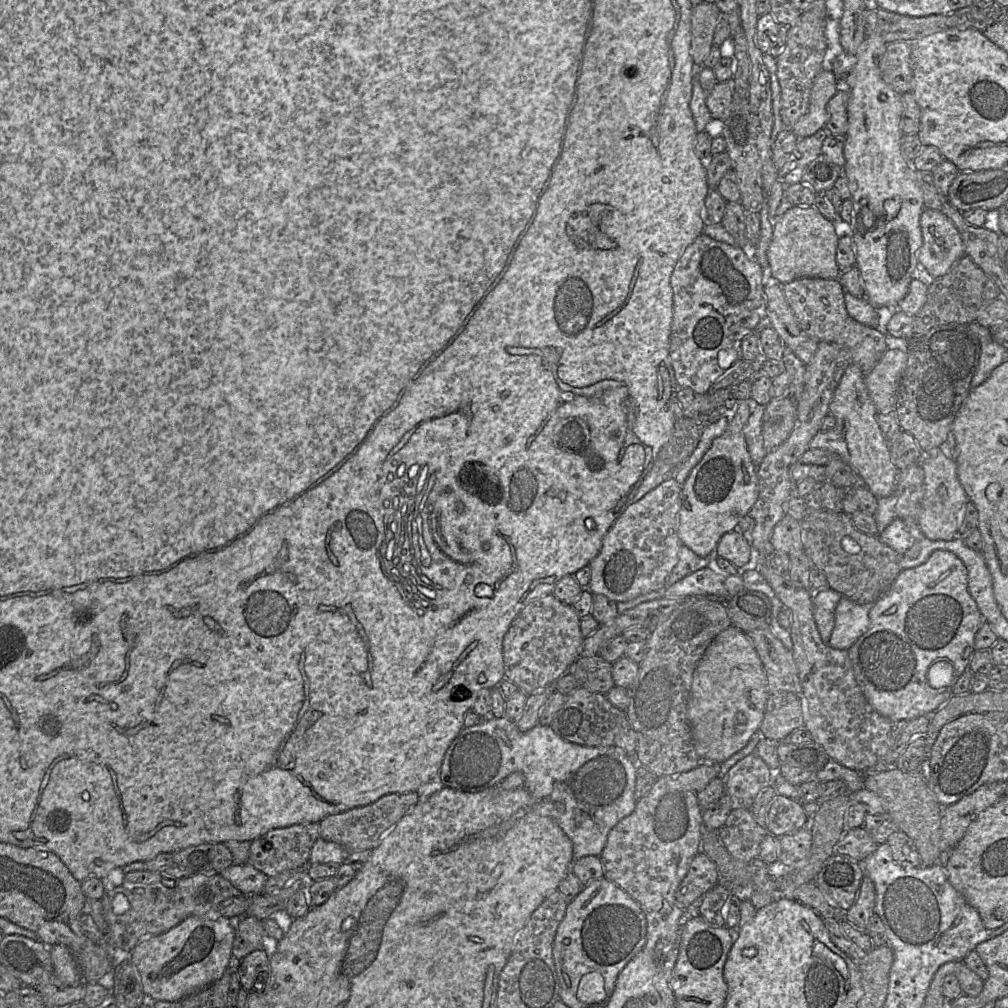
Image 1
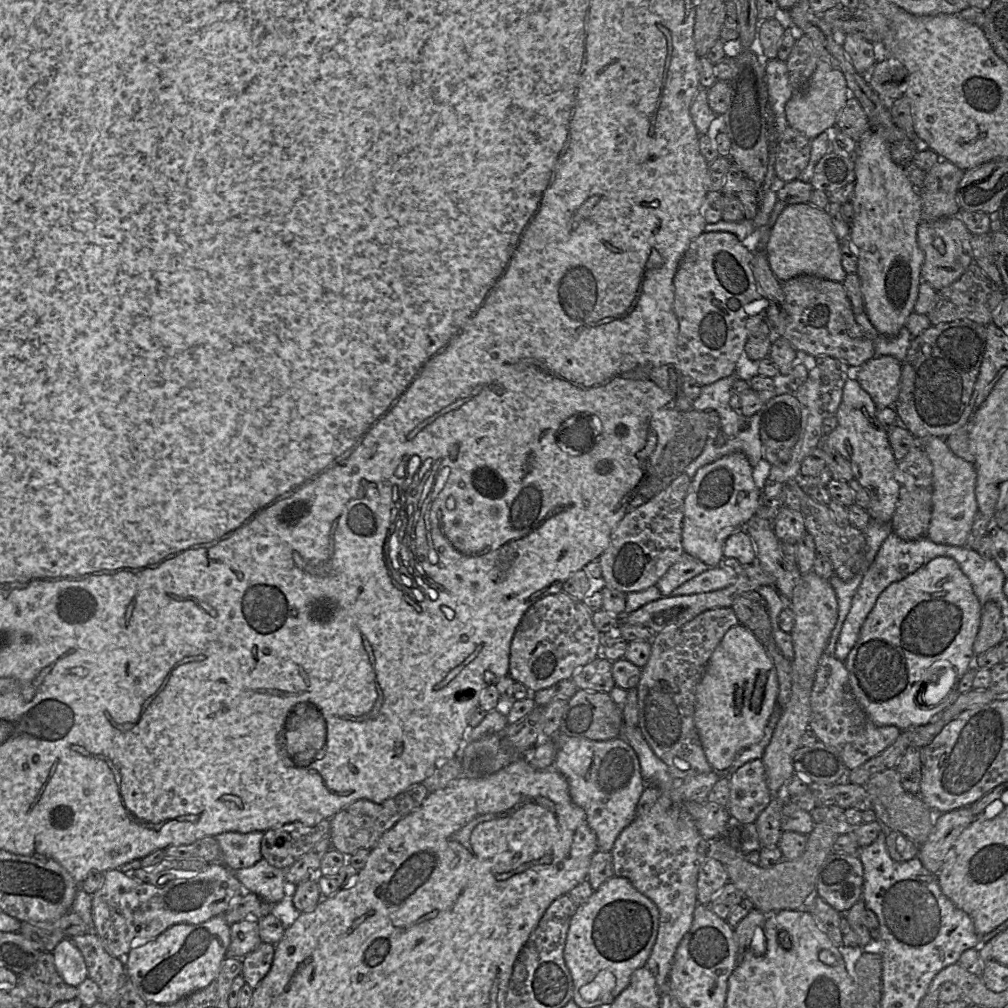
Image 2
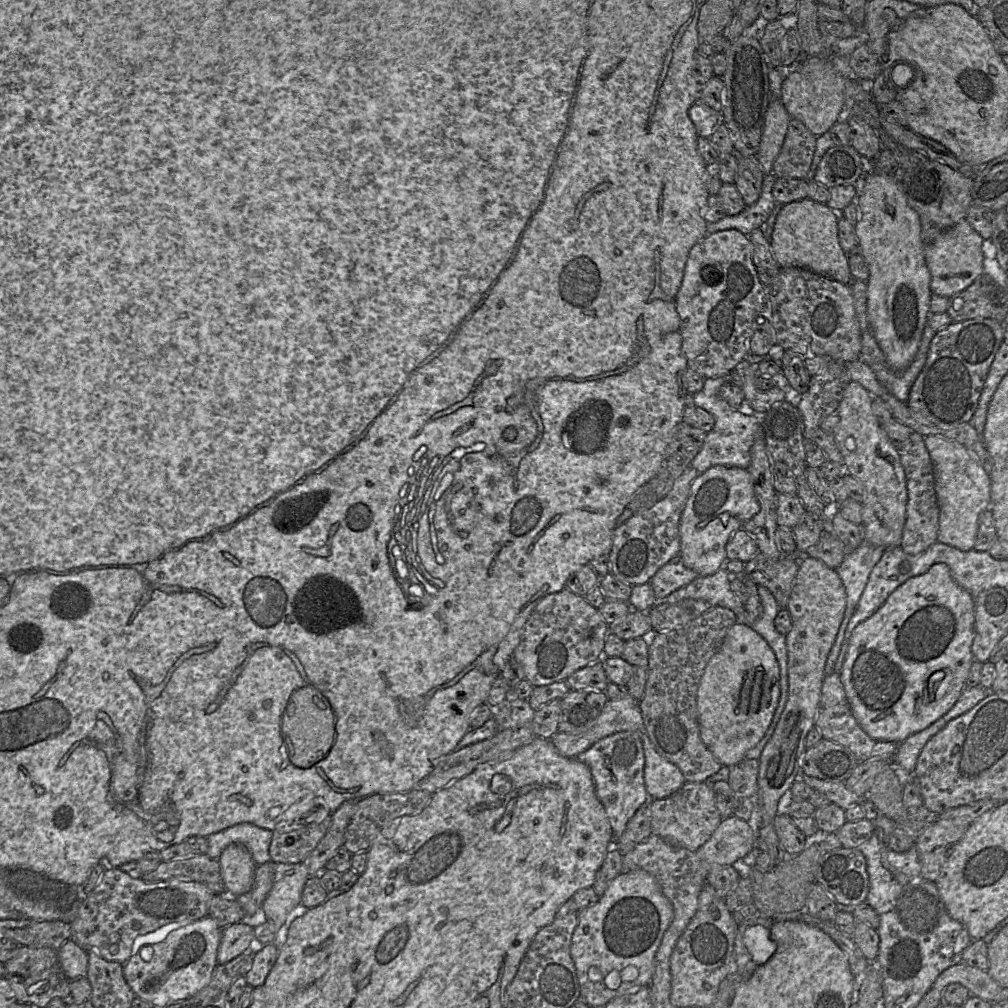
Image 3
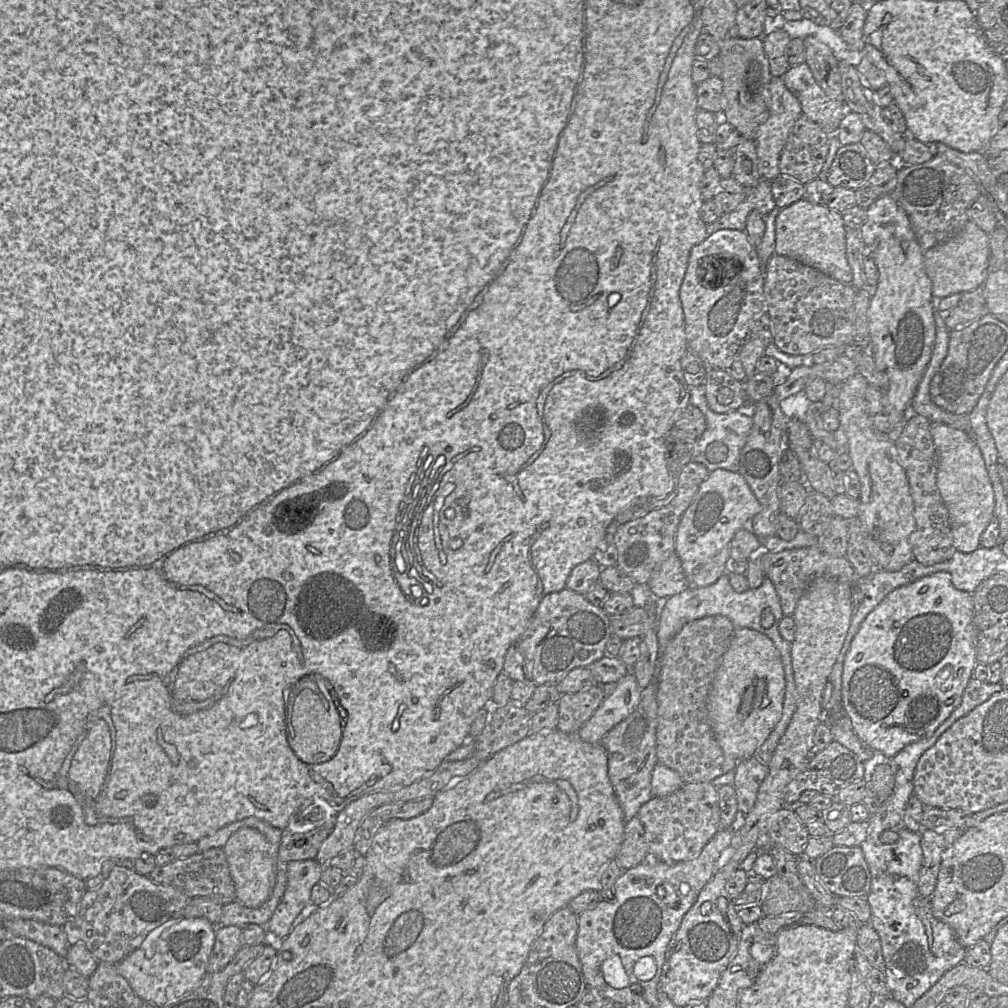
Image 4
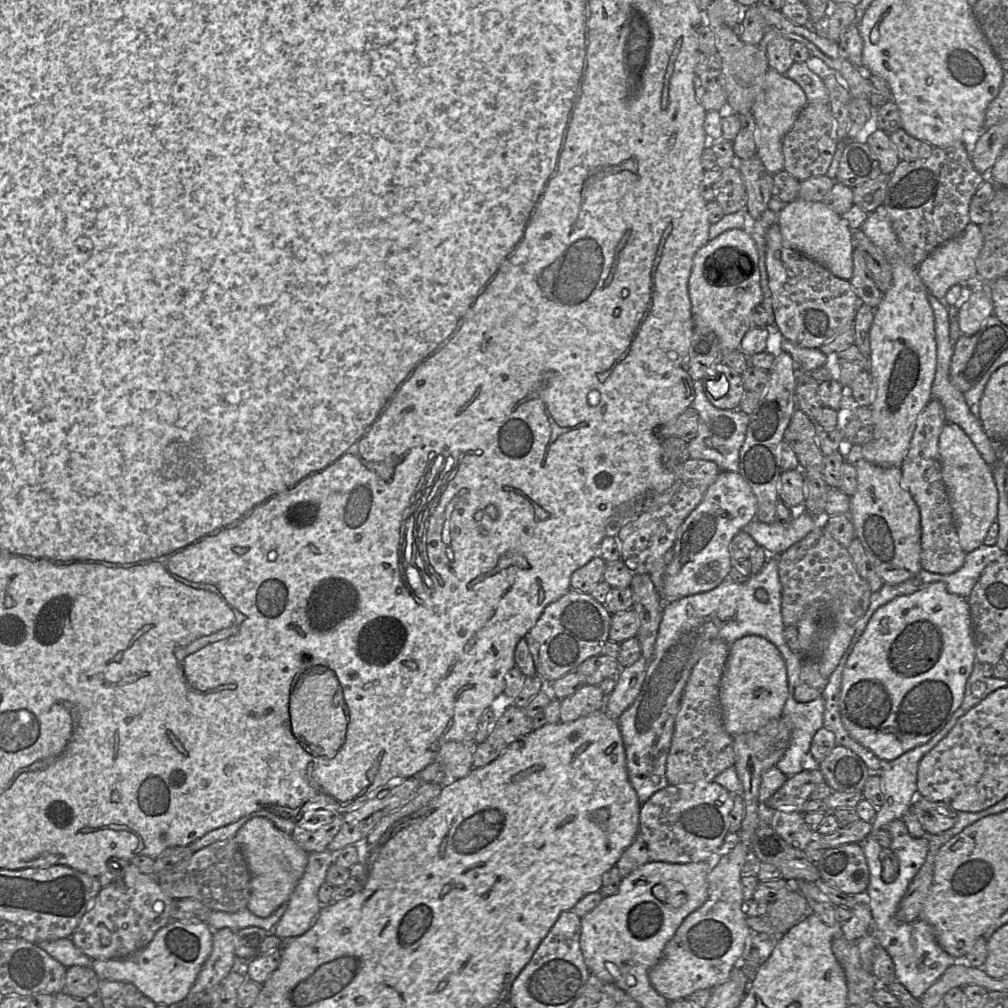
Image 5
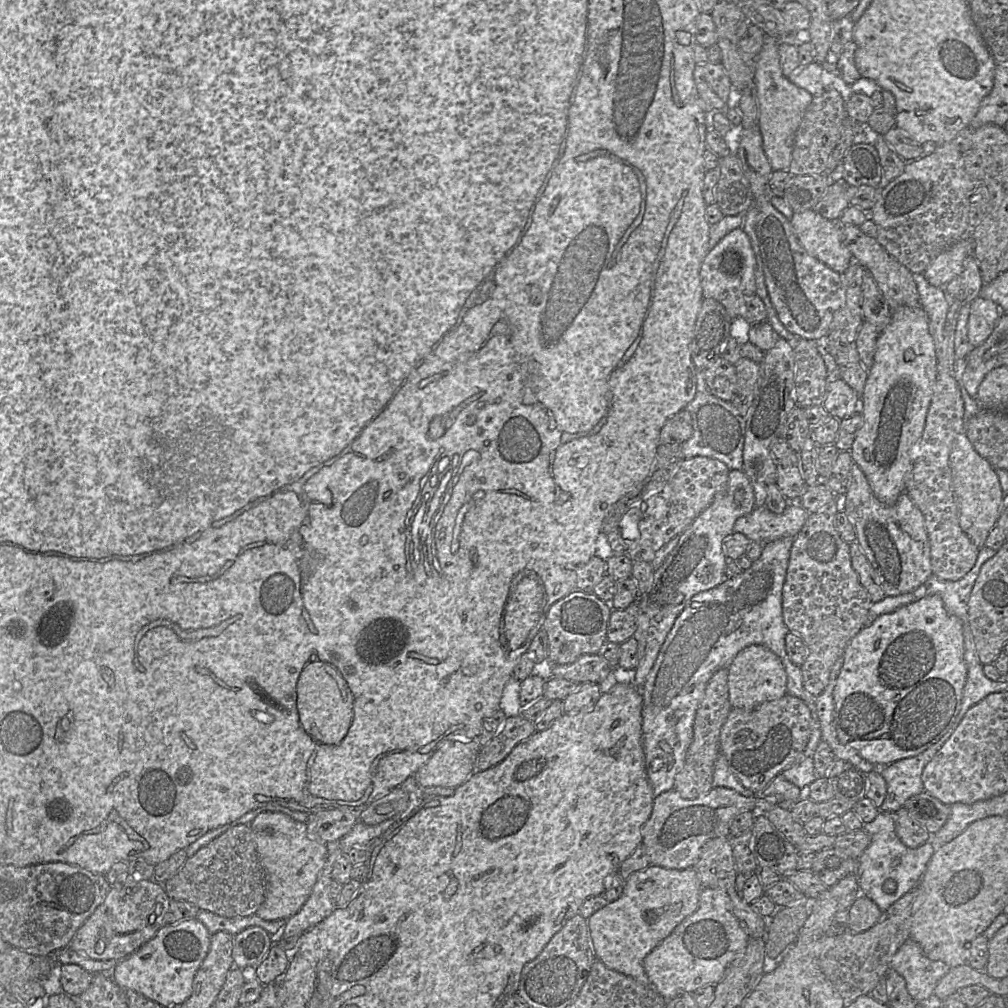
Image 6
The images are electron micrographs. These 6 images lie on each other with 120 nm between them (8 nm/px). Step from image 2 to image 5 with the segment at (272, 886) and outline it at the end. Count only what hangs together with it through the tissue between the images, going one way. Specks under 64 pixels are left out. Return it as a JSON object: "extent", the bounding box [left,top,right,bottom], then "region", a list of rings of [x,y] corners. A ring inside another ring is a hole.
{"extent":[269,850,334,941],"region":[[[328,850],[308,853],[304,874],[297,883],[283,916],[269,933],[285,941],[304,934],[312,927],[322,909],[318,890],[325,882],[334,855]]]}

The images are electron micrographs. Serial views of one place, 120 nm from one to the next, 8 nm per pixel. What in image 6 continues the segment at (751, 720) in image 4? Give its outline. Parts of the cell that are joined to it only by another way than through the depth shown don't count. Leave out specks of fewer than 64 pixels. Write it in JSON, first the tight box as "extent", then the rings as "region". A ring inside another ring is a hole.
{"extent":[728,645,787,710],"region":[[[750,645],[740,651],[728,668],[729,701],[733,708],[752,710],[760,704],[786,694],[787,674],[781,659],[762,645]]]}

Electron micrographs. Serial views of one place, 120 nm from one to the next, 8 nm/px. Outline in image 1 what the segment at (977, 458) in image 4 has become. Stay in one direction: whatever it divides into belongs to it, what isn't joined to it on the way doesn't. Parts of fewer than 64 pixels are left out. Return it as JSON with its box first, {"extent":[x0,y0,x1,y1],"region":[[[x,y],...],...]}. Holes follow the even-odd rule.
{"extent":[918,448,970,540],"region":[[[934,448],[923,454],[921,466],[924,471],[924,495],[918,526],[929,540],[953,540],[959,536],[959,528],[970,501],[958,479],[956,461],[945,450]]]}

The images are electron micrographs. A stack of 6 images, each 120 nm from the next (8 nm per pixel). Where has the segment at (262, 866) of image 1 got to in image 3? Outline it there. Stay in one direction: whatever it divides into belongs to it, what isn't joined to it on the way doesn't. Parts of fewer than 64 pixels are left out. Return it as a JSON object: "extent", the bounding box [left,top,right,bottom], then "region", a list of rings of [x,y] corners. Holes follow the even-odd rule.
{"extent":[269,815,332,863],"region":[[[328,815],[321,823],[311,823],[290,832],[273,831],[269,846],[271,861],[302,863],[327,833],[332,822]]]}

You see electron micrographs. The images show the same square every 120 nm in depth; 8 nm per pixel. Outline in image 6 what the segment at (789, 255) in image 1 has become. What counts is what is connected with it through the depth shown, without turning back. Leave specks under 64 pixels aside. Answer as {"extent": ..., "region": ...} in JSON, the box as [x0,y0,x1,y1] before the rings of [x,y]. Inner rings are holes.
{"extent":[790,209,854,274],"region":[[[813,209],[794,213],[790,222],[811,256],[839,274],[846,271],[854,257],[845,245],[839,222],[828,220]]]}

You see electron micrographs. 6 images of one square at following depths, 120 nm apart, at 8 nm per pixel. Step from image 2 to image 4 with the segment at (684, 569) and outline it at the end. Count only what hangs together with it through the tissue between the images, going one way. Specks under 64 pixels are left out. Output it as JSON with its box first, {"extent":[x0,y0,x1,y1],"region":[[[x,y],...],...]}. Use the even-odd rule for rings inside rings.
{"extent":[647,553,691,599],"region":[[[672,553],[654,570],[647,585],[657,599],[669,598],[691,587],[676,553]]]}

